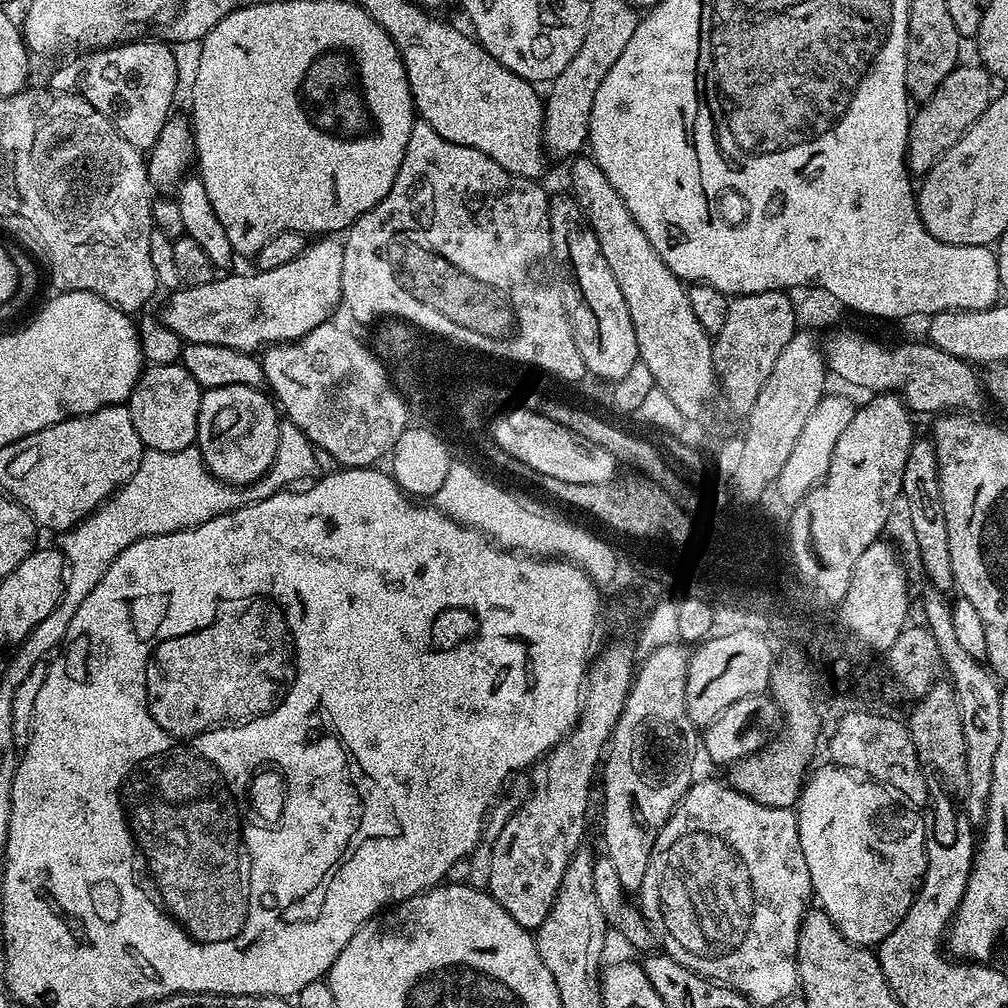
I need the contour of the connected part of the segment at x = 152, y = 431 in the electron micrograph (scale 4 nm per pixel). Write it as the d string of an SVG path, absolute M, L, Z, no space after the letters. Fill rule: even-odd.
M154 364L145 367L126 402L134 430L145 448L177 452L196 443L198 410L202 389L184 368L183 364Z

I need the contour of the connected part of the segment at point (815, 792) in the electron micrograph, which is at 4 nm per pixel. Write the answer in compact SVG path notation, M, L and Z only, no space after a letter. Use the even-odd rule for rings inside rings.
M827 762L816 773L805 779L801 790L800 799L794 805L796 821L798 822L798 842L802 842L802 855L806 857L806 870L810 870L810 882L812 883L812 895L815 903L827 914L830 922L852 944L858 944L861 948L871 949L879 946L889 934L906 918L906 910L910 910L912 897L920 883L924 879L924 871L928 869L926 862L926 850L924 849L924 817L921 809L915 804L909 804L906 797L894 790L891 784L881 784L880 781L871 779L855 770L840 767L835 762Z

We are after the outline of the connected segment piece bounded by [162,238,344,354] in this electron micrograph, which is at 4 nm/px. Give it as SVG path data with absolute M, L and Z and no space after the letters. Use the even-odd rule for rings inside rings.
M320 238L317 244L309 243L304 249L304 253L298 258L294 258L294 262L286 262L286 266L278 266L274 270L266 270L265 272L253 271L252 276L224 276L221 275L215 280L206 282L206 286L183 286L175 289L171 293L172 296L164 304L164 313L162 319L164 325L170 330L174 330L174 334L178 334L181 340L197 344L198 342L210 342L214 346L230 346L234 350L242 350L253 354L259 353L265 346L274 344L286 344L294 340L300 340L306 334L310 334L310 330L314 330L320 324L329 323L332 311L337 307L341 307L340 291L342 290L342 254L344 253L343 243L336 238Z

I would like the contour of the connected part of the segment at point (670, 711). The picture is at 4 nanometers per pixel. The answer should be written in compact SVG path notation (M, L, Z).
M683 642L659 646L652 653L645 655L639 661L636 674L632 678L632 688L628 691L626 706L616 723L616 729L612 731L610 747L602 760L602 780L604 776L604 848L603 851L610 858L610 863L614 865L614 870L618 874L618 882L622 882L625 893L639 893L642 886L642 878L646 878L646 866L650 866L650 854L662 826L670 818L670 814L679 806L680 800L687 794L689 781L680 780L688 772L688 767L692 764L692 755L698 752L698 728L688 717L686 710L686 674L688 673L688 657L690 655L689 645Z

